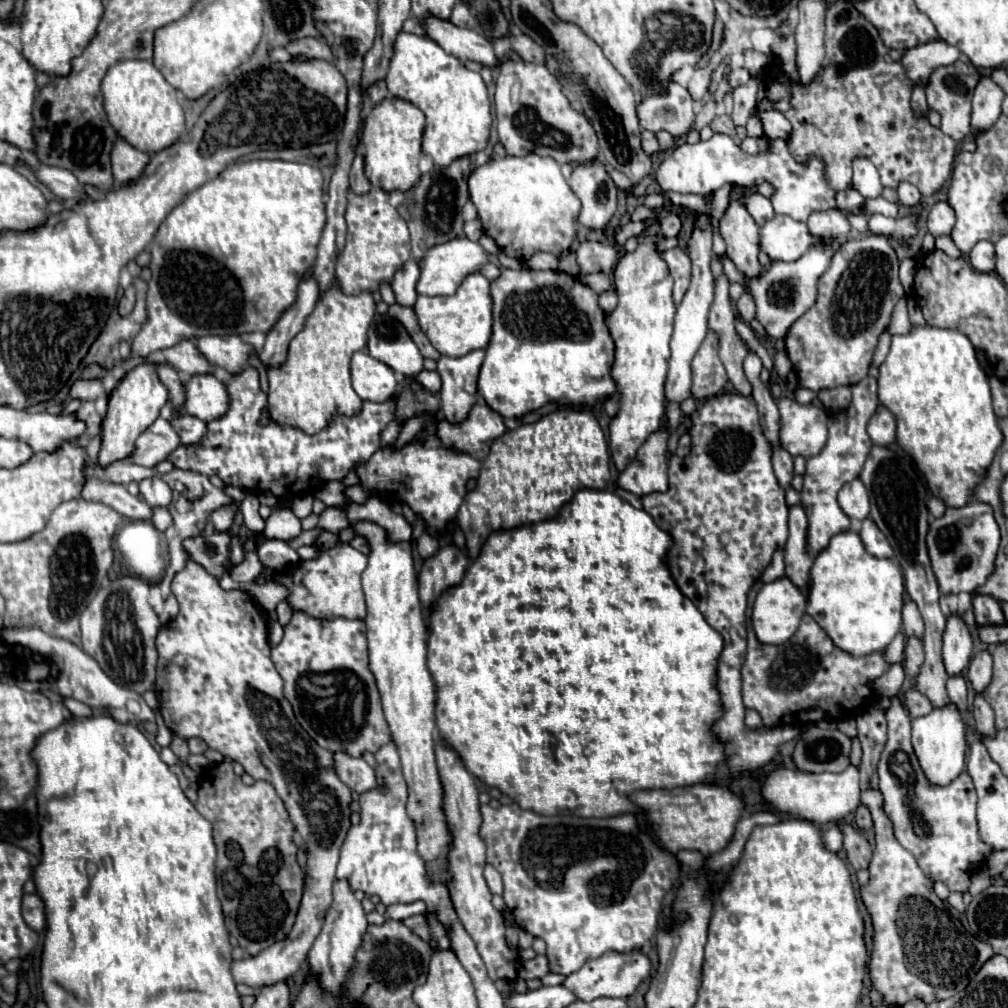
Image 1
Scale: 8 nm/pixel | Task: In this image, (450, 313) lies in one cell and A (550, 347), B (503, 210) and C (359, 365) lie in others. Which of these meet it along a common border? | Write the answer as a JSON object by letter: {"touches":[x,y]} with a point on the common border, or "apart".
{"A":{"touches":[491,314]},"B":"apart","C":"apart"}

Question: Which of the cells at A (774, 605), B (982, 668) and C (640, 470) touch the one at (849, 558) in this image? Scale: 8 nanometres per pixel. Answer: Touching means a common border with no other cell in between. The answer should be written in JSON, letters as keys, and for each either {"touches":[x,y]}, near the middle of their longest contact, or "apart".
{"A":{"touches":[806,603]},"B":"apart","C":"apart"}

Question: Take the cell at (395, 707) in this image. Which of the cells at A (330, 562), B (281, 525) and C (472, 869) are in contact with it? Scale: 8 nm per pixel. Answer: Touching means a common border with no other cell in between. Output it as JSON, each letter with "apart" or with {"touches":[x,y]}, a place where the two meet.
{"A":{"touches":[362,587]},"B":"apart","C":{"touches":[442,800]}}

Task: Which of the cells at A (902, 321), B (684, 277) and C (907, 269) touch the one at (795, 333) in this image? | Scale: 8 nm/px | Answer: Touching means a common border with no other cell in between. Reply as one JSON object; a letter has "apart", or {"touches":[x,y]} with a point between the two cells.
{"A":{"touches":[893,310]},"B":"apart","C":{"touches":[899,280]}}

